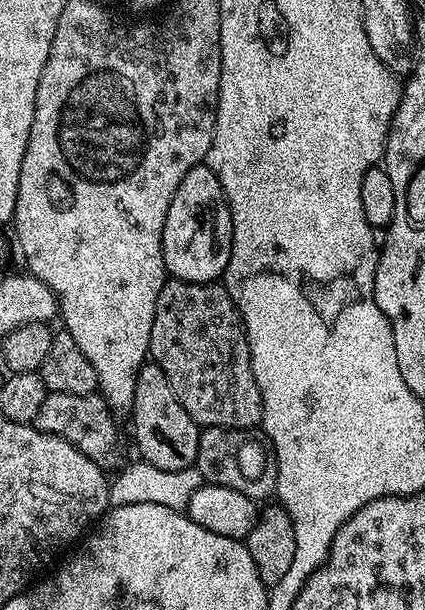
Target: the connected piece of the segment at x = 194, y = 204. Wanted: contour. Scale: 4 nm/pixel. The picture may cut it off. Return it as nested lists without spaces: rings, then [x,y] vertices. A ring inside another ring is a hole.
[[[205,163],[190,168],[188,175],[180,179],[172,203],[168,203],[162,250],[167,274],[173,280],[208,285],[217,282],[226,272],[232,255],[232,215],[220,179]]]

